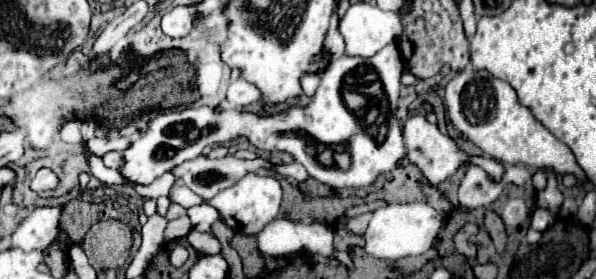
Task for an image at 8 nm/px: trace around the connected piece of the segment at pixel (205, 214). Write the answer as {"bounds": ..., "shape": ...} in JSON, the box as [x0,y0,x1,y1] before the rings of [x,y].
{"bounds":[186,203,220,233],"shape":[[[208,203],[194,205],[194,207],[186,209],[186,215],[190,217],[190,221],[192,221],[192,225],[194,225],[196,231],[206,231],[206,233],[212,233],[210,225],[220,217],[220,213],[216,211],[216,207],[212,207]]]}

